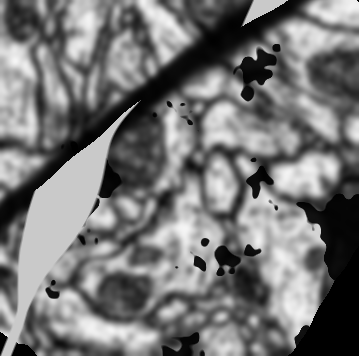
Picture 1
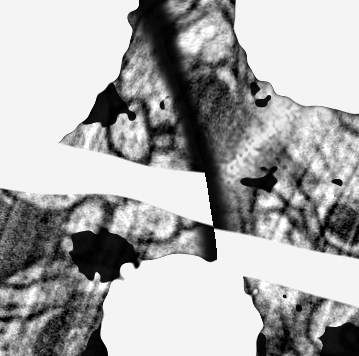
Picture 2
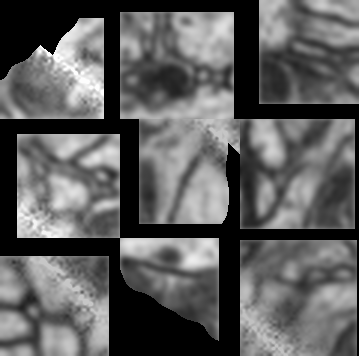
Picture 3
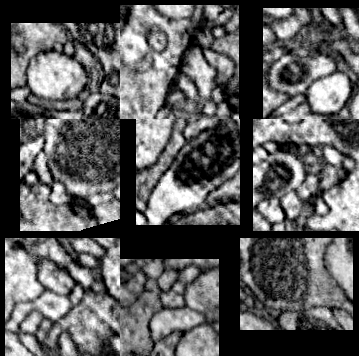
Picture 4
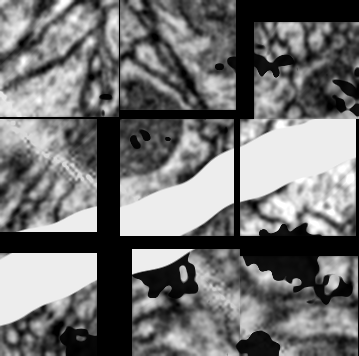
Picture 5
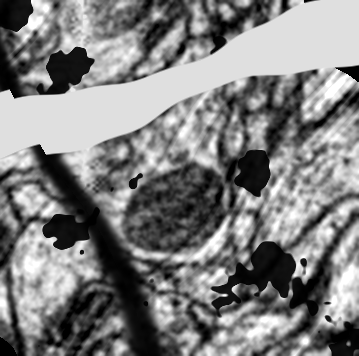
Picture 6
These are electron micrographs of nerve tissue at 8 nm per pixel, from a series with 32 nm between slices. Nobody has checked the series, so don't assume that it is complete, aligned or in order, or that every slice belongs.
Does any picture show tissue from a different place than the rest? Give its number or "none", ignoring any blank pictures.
4

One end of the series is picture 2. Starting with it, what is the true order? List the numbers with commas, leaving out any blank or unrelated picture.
2, 1, 3, 5, 6

